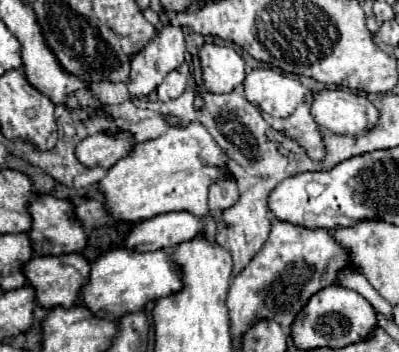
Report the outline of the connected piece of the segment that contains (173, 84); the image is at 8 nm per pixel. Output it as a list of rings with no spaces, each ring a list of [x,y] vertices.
[[[177,70],[169,72],[165,76],[165,80],[163,80],[163,84],[157,88],[159,100],[169,102],[173,98],[179,98],[183,94],[183,90],[185,90],[185,84],[187,84],[187,78],[181,72],[177,72]]]

